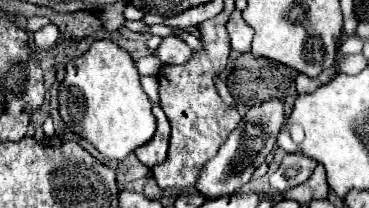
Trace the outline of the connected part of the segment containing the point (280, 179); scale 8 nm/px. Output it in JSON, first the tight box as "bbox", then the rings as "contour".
{"bbox":[270,154,316,192],"contour":[[[286,154],[286,158],[280,162],[280,168],[270,176],[270,188],[274,192],[284,192],[292,186],[304,184],[312,172],[316,170],[316,160],[304,156],[304,154]]]}

